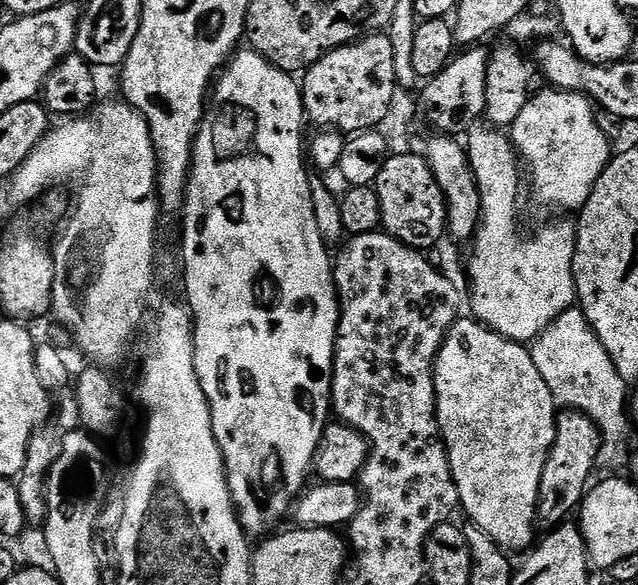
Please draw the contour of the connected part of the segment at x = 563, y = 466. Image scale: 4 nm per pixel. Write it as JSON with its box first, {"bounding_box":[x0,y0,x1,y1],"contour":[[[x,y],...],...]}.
{"bounding_box":[535,408,601,533],"contour":[[[570,408],[557,414],[556,437],[541,471],[535,515],[535,528],[539,532],[545,533],[561,526],[579,508],[591,482],[592,471],[597,468],[600,447],[601,435],[589,417]]]}

